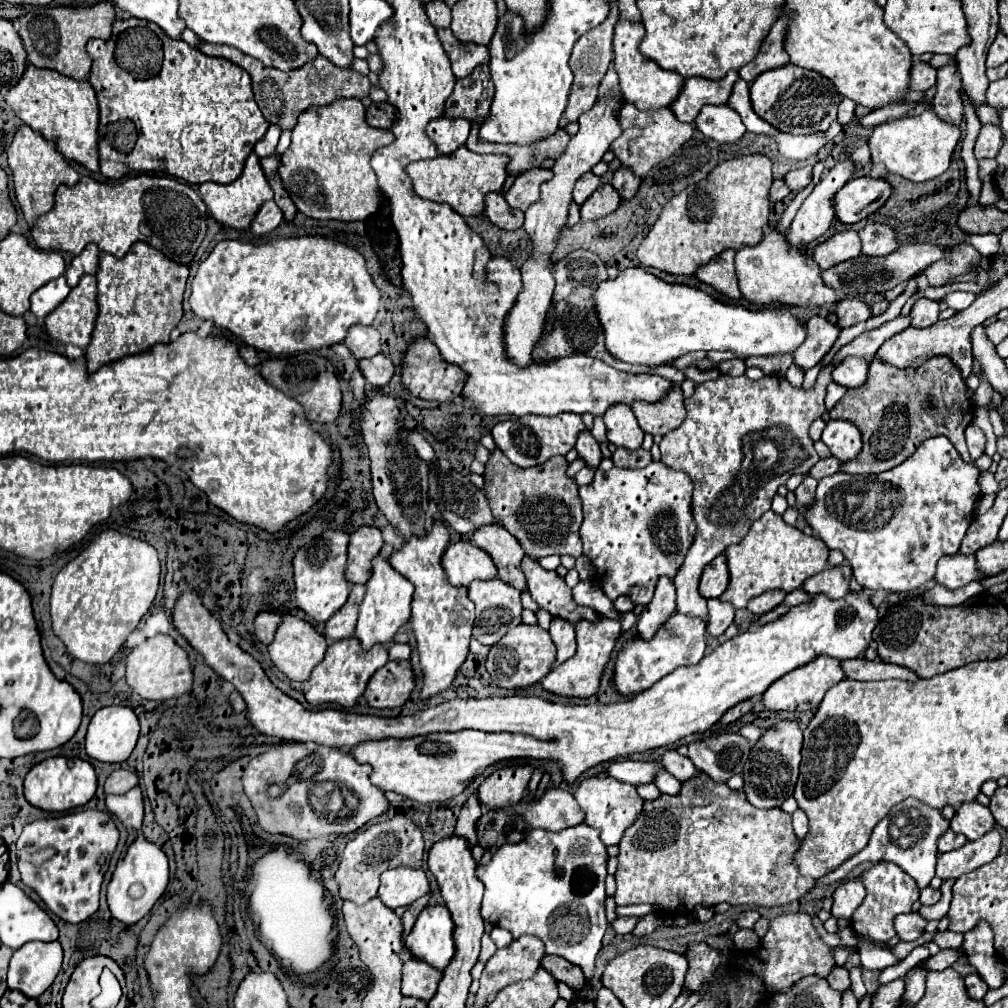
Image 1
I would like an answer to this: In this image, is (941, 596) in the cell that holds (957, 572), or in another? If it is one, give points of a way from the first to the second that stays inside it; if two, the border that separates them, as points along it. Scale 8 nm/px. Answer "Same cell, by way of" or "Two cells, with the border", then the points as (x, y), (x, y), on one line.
Two cells, with the border (934, 583), (942, 584), (942, 586), (950, 590), (957, 590), (967, 586), (970, 582), (981, 581)

